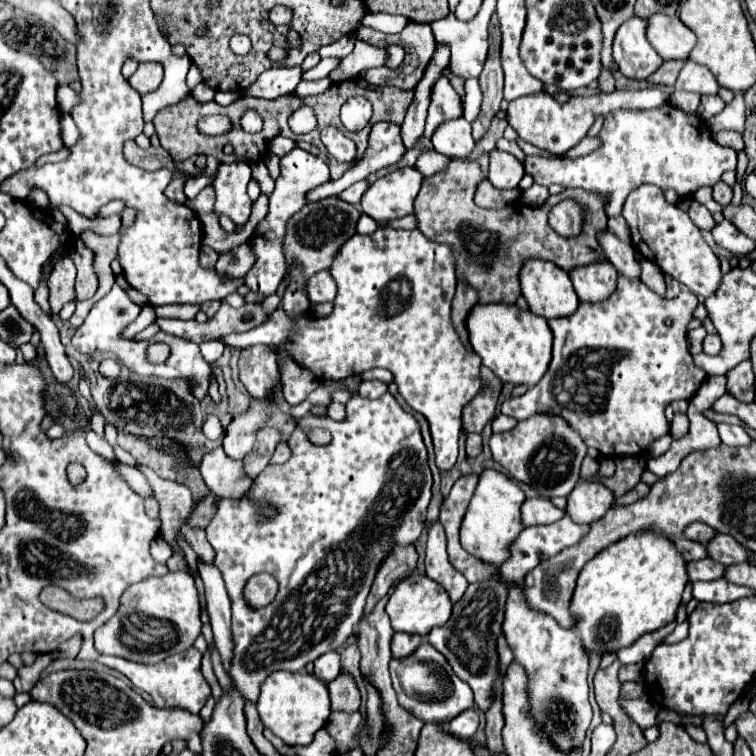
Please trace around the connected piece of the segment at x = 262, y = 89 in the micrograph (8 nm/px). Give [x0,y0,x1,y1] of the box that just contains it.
[245,66,303,100]

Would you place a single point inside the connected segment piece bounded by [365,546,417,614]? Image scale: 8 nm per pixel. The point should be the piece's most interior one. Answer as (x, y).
(402, 560)

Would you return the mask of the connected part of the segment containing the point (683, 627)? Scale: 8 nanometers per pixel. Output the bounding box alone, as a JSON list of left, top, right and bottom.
[663,620,689,644]

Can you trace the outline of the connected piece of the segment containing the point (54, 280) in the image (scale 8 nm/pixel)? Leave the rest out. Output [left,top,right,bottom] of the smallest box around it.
[49,256,75,316]

